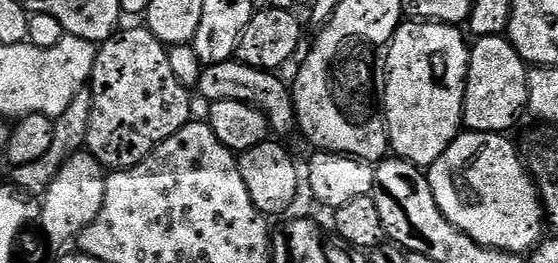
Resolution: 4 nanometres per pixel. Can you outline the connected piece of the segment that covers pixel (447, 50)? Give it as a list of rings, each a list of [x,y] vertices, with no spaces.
[[[408,19],[394,31],[392,40],[386,46],[388,70],[382,73],[382,104],[384,121],[388,125],[388,143],[399,160],[430,167],[462,132],[464,84],[468,78],[470,45],[464,42],[465,34],[460,32],[457,26],[443,25],[441,21]]]

